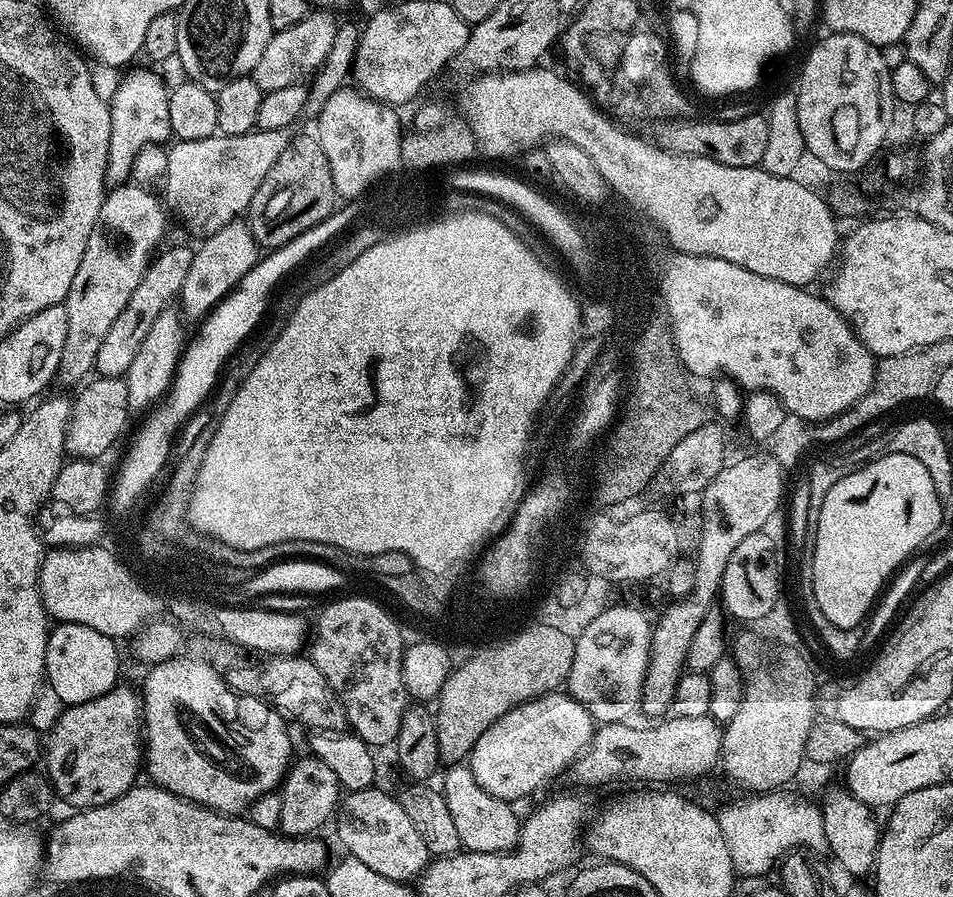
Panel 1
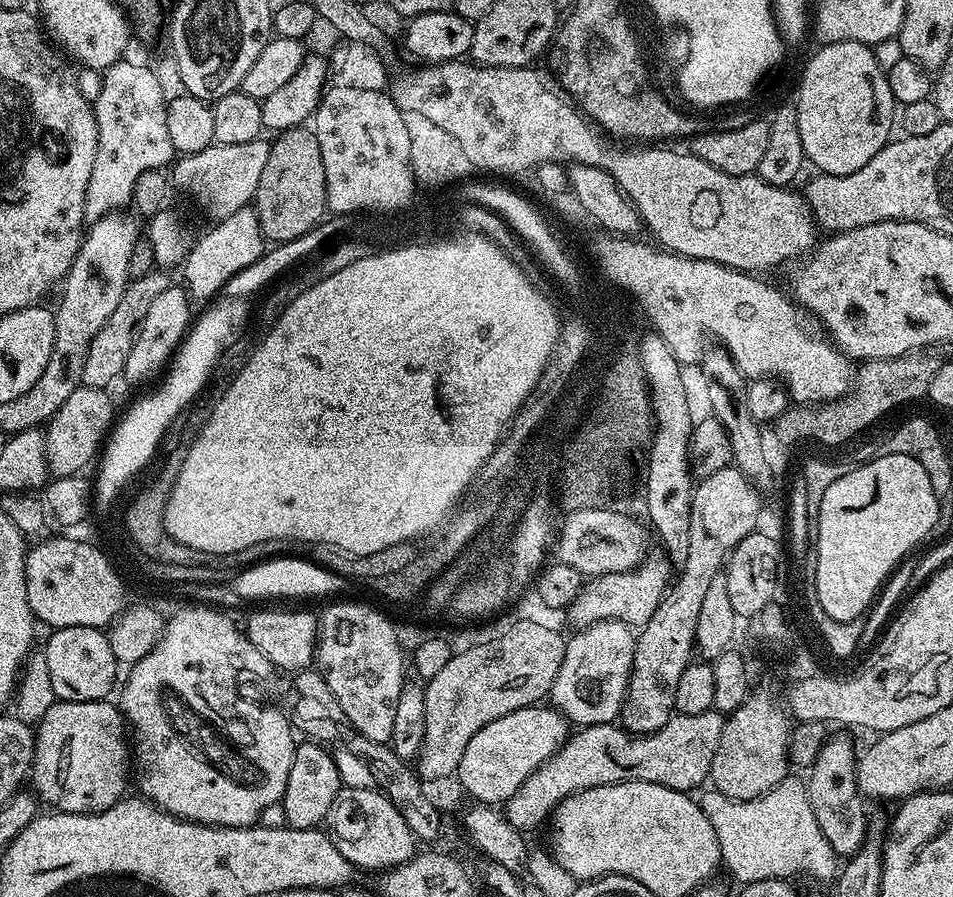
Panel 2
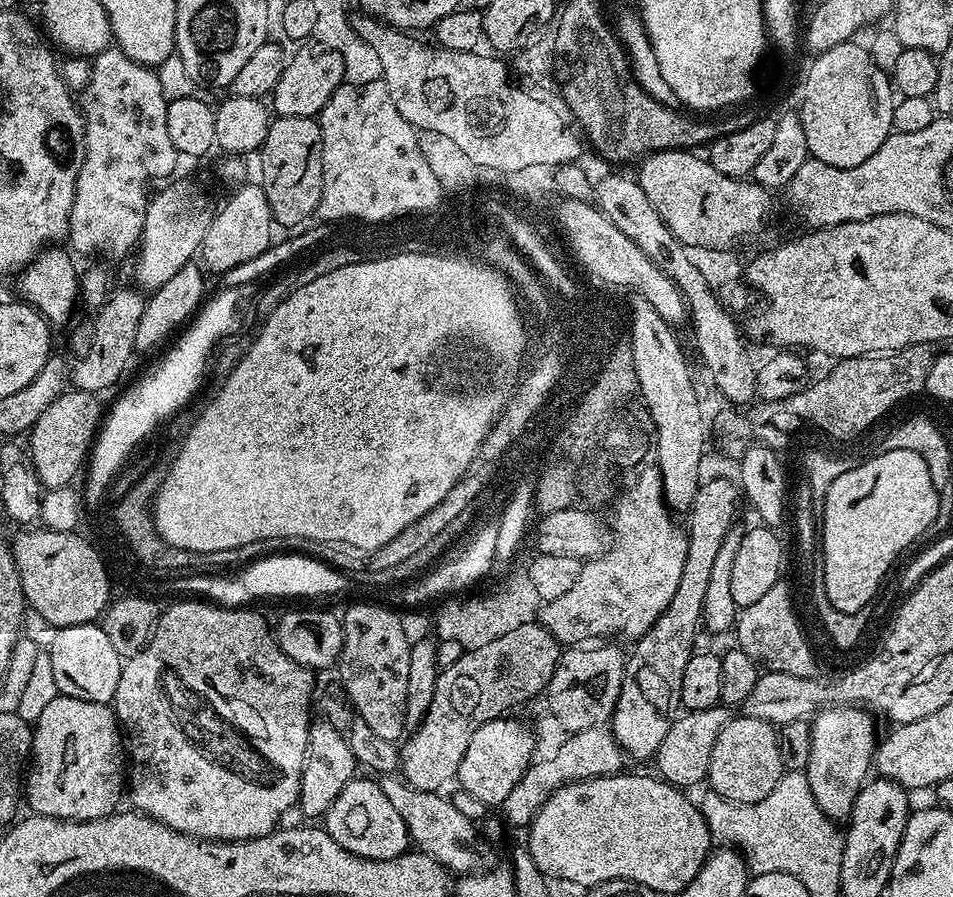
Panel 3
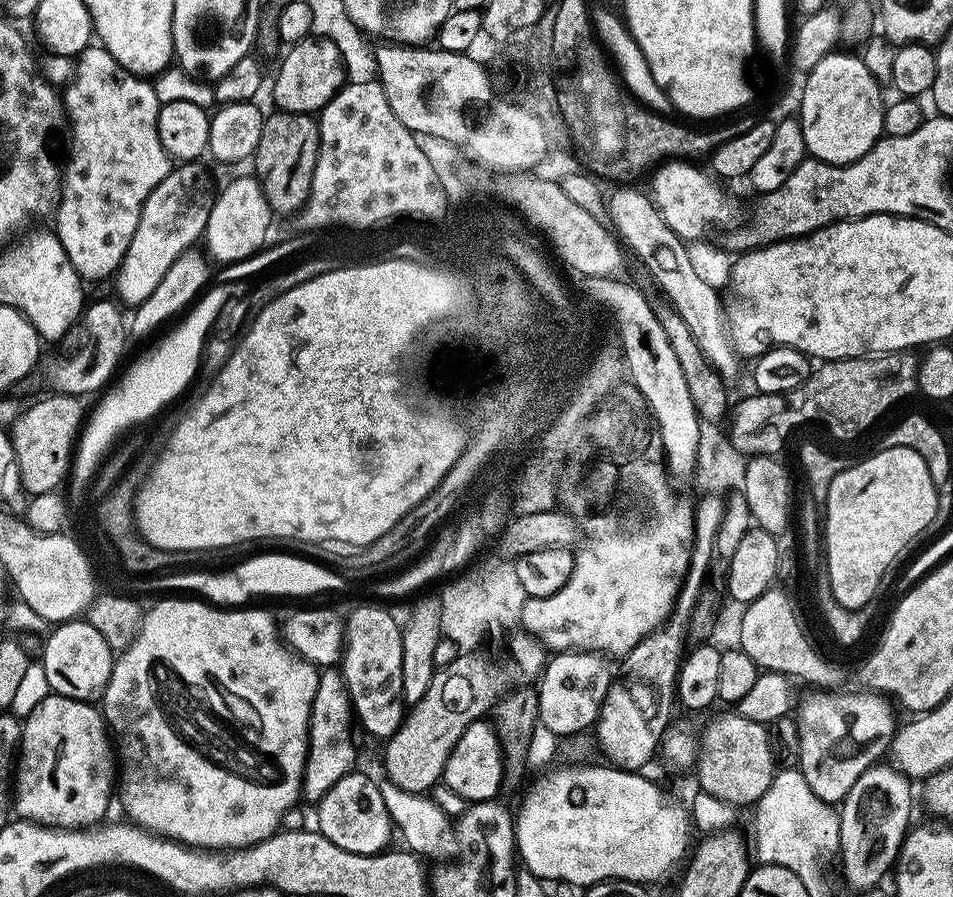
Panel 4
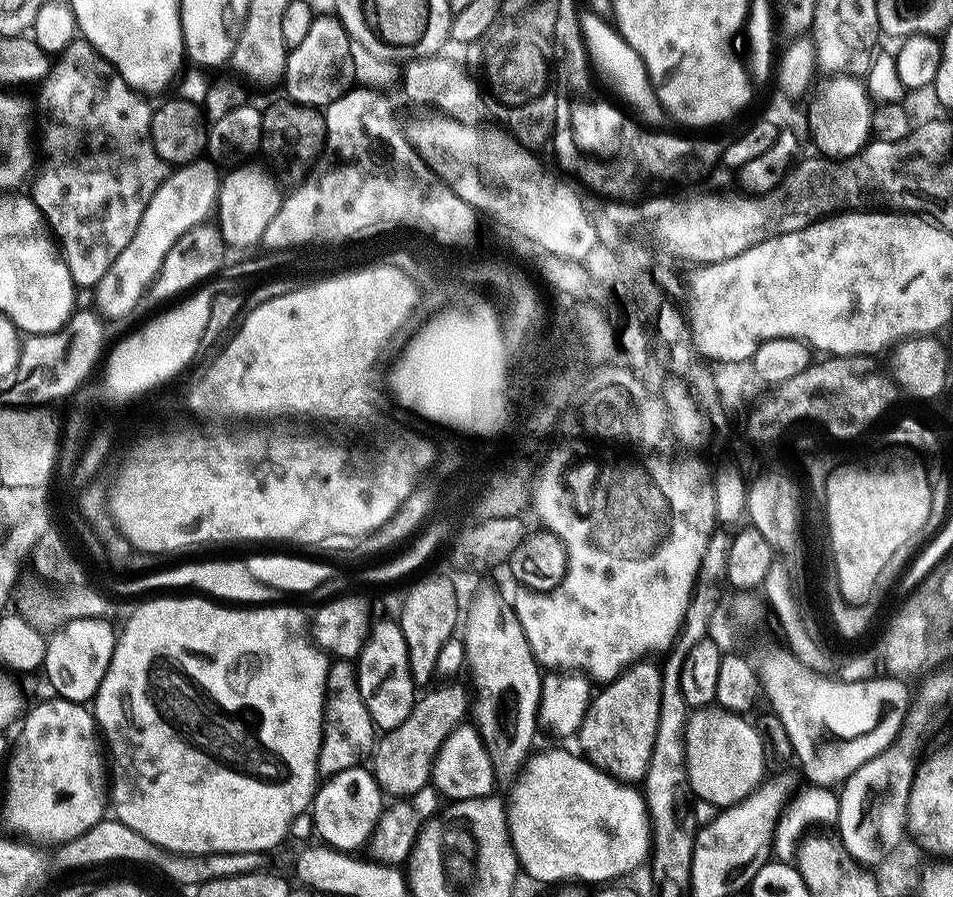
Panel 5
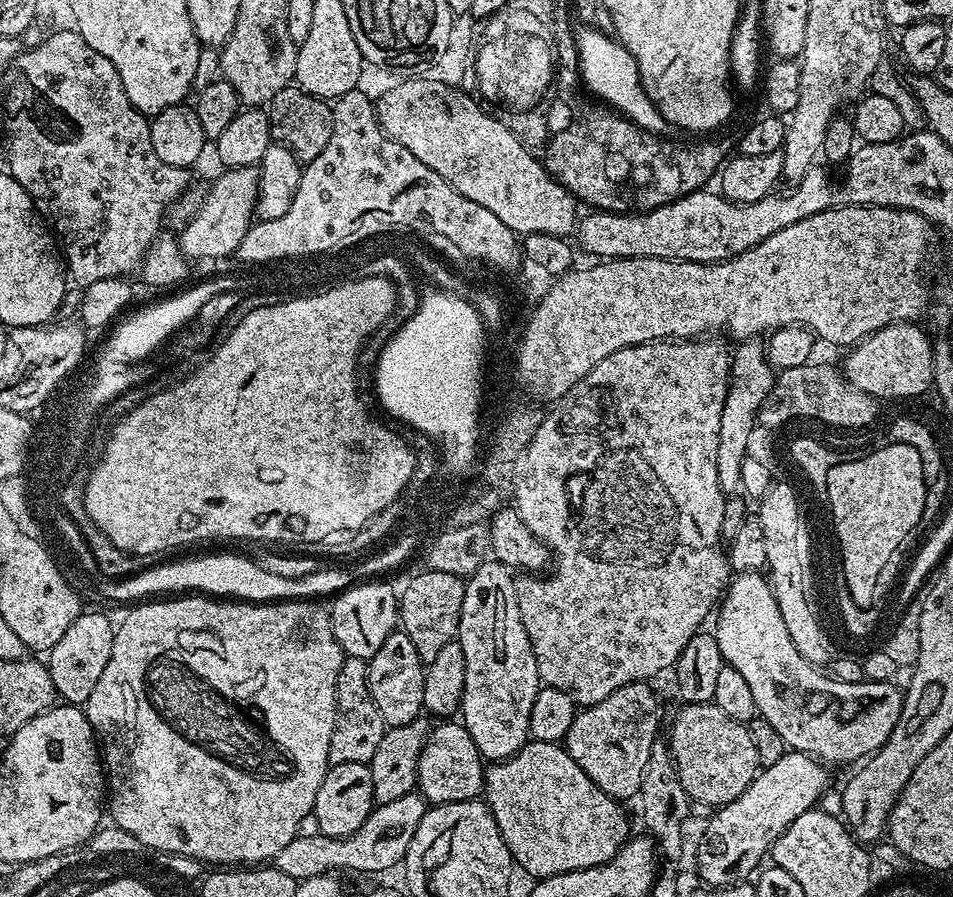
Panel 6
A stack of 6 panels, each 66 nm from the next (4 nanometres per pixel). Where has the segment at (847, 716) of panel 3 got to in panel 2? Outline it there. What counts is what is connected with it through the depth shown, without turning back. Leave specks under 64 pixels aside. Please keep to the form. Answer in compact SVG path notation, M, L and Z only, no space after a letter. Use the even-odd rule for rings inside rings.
M832 734L824 741L818 758L806 776L810 806L813 807L818 828L840 858L855 854L870 836L868 816L864 813L866 800L856 785L857 759L858 748L852 745L850 737Z

